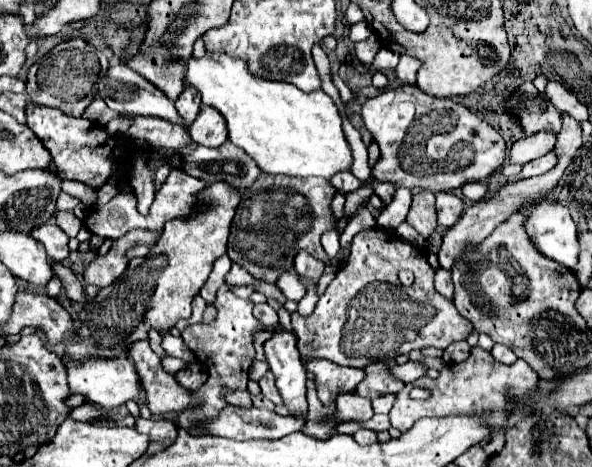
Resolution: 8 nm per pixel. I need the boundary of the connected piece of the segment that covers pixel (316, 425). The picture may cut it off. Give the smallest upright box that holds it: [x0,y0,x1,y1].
[304,373,344,441]

